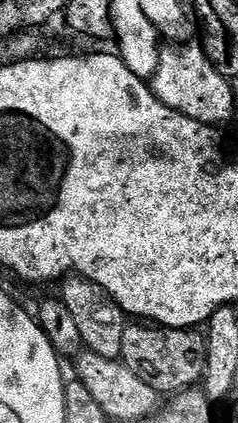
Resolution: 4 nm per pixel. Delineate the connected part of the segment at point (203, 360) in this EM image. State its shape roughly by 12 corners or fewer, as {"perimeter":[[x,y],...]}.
{"perimeter":[[131,324],[121,361],[160,395],[198,387],[198,329]]}

